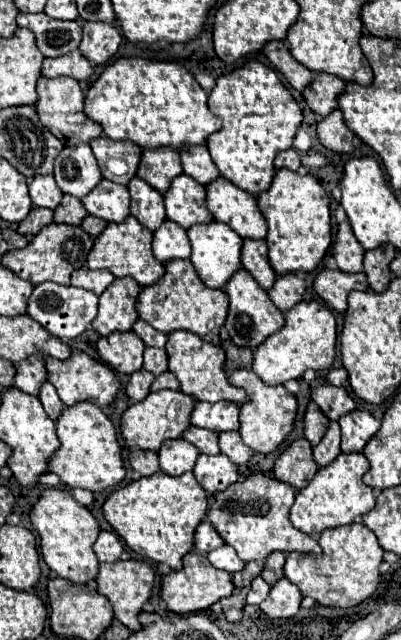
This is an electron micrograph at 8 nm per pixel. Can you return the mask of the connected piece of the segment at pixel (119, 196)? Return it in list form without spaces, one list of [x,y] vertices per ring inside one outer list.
[[[102,180],[92,194],[82,198],[84,208],[106,222],[124,222],[124,218],[130,216],[130,192],[128,186],[114,184],[108,180]]]

